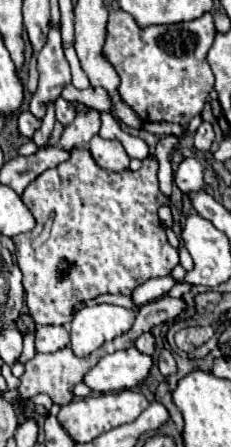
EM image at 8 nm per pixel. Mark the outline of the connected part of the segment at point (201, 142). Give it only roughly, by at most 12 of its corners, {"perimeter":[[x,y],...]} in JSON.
{"perimeter":[[208,121],[194,133],[194,147],[210,151],[214,127]]}

